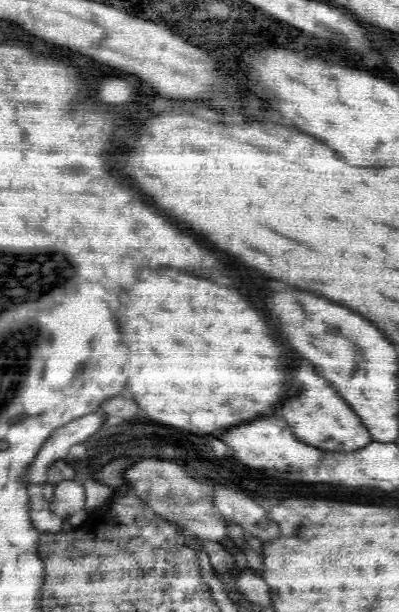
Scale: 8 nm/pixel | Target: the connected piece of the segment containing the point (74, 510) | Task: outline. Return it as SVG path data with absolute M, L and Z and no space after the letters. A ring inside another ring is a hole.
M63 480L57 483L50 499L50 510L54 514L75 522L83 515L84 505L86 505L86 495L82 482Z

